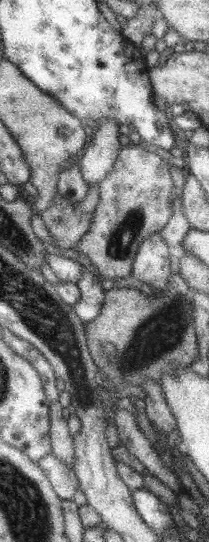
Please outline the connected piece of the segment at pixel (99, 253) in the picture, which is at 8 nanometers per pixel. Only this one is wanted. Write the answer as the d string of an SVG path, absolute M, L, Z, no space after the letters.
M142 145L123 146L119 151L111 173L99 184L100 199L89 231L81 238L75 249L89 256L102 279L119 283L130 281L132 263L142 241L149 235L161 231L173 215L173 194L175 186L169 173L170 163L154 153L154 148Z

